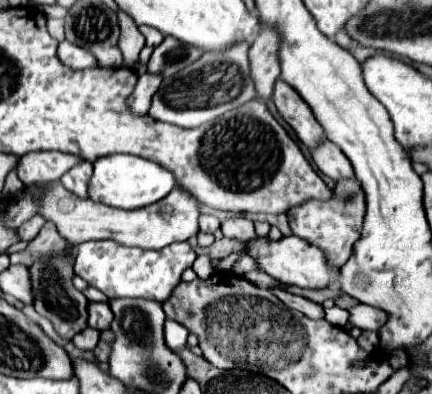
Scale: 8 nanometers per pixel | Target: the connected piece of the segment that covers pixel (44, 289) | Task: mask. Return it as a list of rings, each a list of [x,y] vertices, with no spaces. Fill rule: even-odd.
[[[67,245],[65,251],[53,253],[47,259],[39,259],[29,267],[31,289],[33,289],[33,307],[39,315],[47,317],[57,335],[63,339],[71,339],[75,333],[87,327],[87,299],[73,287],[73,245]]]

